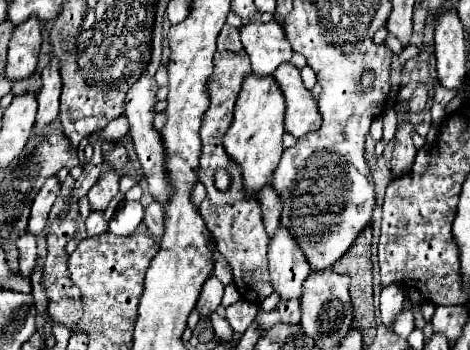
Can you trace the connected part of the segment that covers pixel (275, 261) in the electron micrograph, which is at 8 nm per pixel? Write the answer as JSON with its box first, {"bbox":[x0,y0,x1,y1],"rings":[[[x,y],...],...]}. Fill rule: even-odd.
{"bbox":[269,228,311,300],"rings":[[[279,228],[269,244],[269,274],[273,292],[277,292],[281,300],[299,300],[309,272],[311,268],[307,266],[297,242],[291,234],[287,234],[287,230]]]}

